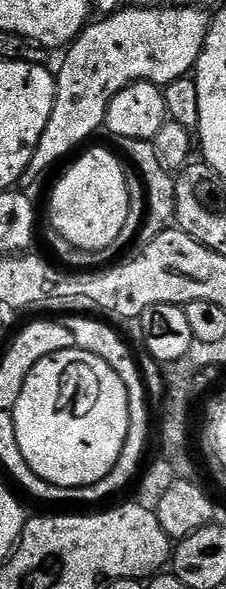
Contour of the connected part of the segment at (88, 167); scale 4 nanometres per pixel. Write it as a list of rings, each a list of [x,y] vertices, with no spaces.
[[[85,149],[85,154],[57,180],[56,187],[52,190],[52,199],[48,202],[48,214],[52,217],[50,226],[80,250],[106,250],[119,243],[120,233],[128,219],[130,181],[128,182],[123,168],[120,167],[119,157],[116,159],[108,150],[87,150]]]

